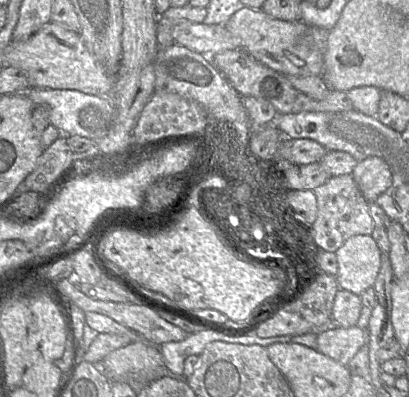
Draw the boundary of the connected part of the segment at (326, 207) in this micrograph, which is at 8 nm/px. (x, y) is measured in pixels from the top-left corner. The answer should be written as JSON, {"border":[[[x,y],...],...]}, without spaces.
{"border":[[[351,174],[332,176],[313,192],[317,199],[317,217],[311,227],[319,249],[335,253],[350,237],[372,234],[374,223],[369,213],[369,203]]]}

